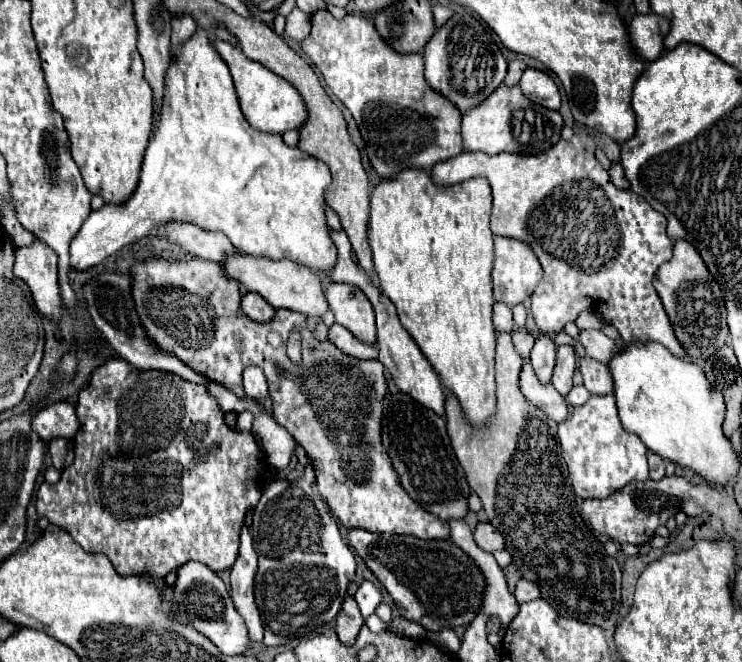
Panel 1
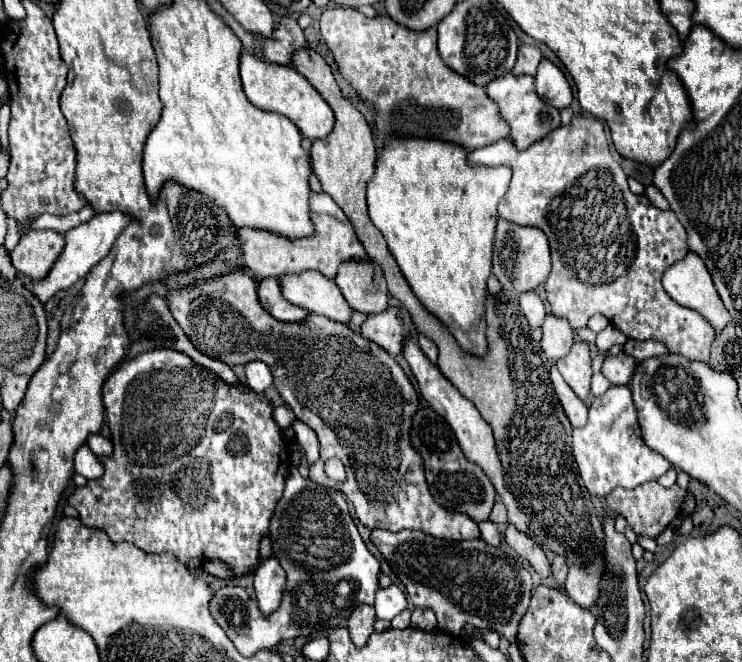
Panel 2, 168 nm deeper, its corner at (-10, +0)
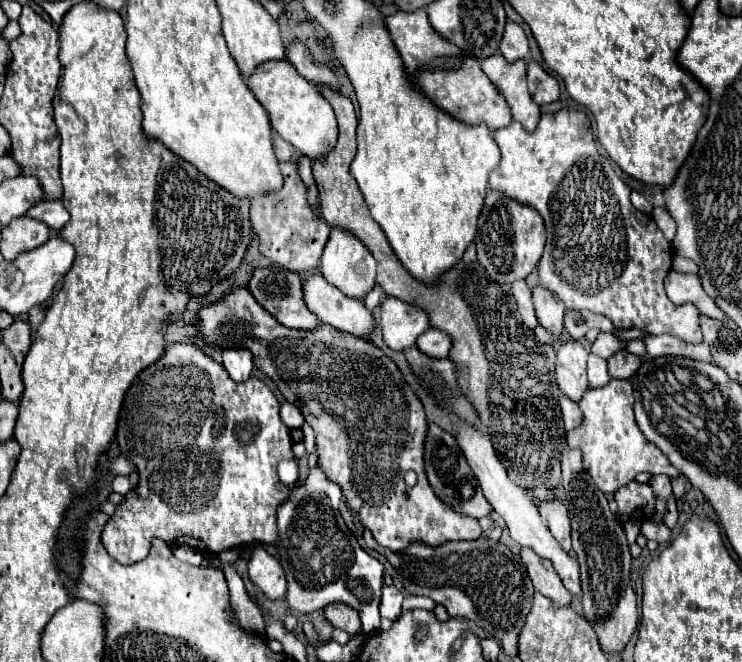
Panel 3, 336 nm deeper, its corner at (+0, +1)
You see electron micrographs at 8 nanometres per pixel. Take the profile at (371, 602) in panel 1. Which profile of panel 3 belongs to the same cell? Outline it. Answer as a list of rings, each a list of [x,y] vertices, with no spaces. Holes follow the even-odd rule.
[[[385,586],[381,596],[381,616],[397,620],[401,614],[401,604],[403,604],[403,594],[395,586]]]

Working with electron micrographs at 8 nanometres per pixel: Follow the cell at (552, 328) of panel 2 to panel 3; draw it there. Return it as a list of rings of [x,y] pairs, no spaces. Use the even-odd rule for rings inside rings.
[[[541,284],[531,288],[531,294],[533,294],[533,304],[541,326],[545,326],[555,336],[559,336],[563,330],[563,314],[565,314],[563,302],[553,292],[545,290]]]

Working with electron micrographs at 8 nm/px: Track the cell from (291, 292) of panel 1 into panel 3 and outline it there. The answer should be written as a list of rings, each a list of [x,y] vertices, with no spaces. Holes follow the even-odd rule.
[[[323,274],[307,278],[303,288],[307,308],[317,314],[323,324],[365,340],[373,334],[375,318],[361,298],[349,298],[341,294],[333,284],[325,282]]]

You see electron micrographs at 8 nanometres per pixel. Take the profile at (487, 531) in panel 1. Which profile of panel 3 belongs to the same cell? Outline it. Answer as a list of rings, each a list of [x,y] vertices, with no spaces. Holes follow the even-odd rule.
[[[523,548],[521,550],[521,560],[527,566],[529,578],[533,580],[533,586],[537,592],[547,596],[555,606],[569,606],[571,604],[571,594],[565,590],[561,578],[553,570],[553,564],[545,558],[539,558],[533,550]]]

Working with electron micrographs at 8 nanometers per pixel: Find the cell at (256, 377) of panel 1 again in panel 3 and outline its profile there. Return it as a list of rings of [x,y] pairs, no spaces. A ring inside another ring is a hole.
[[[225,348],[223,350],[223,368],[235,382],[245,382],[251,376],[253,358],[249,350],[243,348]]]

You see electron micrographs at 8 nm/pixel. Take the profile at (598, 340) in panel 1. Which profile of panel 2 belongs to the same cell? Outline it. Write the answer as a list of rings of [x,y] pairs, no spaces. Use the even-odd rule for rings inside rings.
[[[627,341],[623,345],[623,353],[631,355],[635,361],[645,361],[649,357],[659,357],[667,353],[667,347],[659,341]]]

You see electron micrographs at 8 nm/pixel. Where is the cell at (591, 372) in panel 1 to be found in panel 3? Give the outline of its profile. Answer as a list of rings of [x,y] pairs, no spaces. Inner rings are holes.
[[[627,350],[617,352],[613,358],[607,360],[609,364],[609,376],[619,378],[619,380],[629,380],[641,366],[641,358],[629,354]]]

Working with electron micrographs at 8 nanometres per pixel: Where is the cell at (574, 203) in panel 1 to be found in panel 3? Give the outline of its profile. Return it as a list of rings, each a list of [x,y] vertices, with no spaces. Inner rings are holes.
[[[561,108],[559,112],[555,114],[541,114],[541,120],[537,124],[537,130],[533,132],[527,132],[519,122],[511,122],[507,128],[503,130],[497,130],[495,132],[495,140],[501,148],[501,162],[497,164],[497,168],[491,172],[491,188],[495,190],[503,190],[507,192],[511,198],[523,202],[523,204],[529,204],[533,208],[537,208],[537,212],[543,216],[545,220],[545,226],[547,226],[547,244],[545,244],[545,250],[543,250],[543,258],[539,262],[539,282],[553,290],[555,296],[571,310],[591,310],[595,314],[603,314],[607,316],[617,328],[641,328],[641,330],[647,330],[649,334],[673,334],[685,342],[691,342],[691,344],[699,344],[701,342],[701,328],[699,328],[699,310],[687,302],[687,304],[673,304],[667,294],[665,294],[665,288],[663,288],[663,280],[665,276],[669,274],[671,270],[671,262],[673,262],[673,250],[671,250],[671,244],[665,240],[663,232],[657,228],[657,224],[643,212],[639,212],[637,208],[633,208],[631,200],[629,200],[629,194],[631,194],[631,188],[615,174],[613,166],[611,166],[611,160],[603,158],[597,150],[597,144],[593,140],[593,134],[591,134],[591,122],[587,118],[587,114],[583,110],[567,110],[567,108]]]

